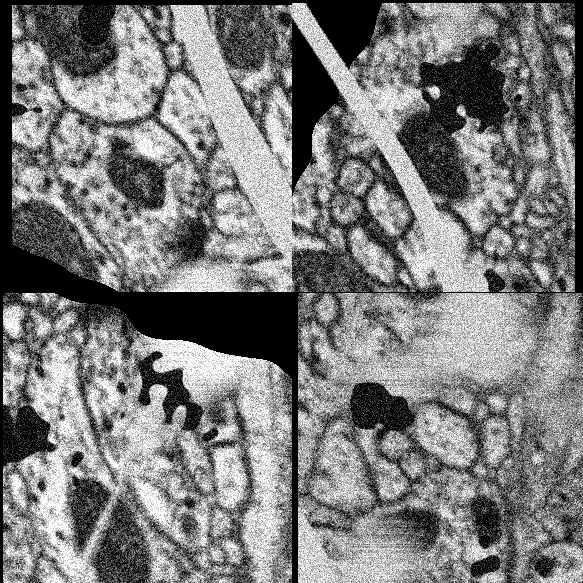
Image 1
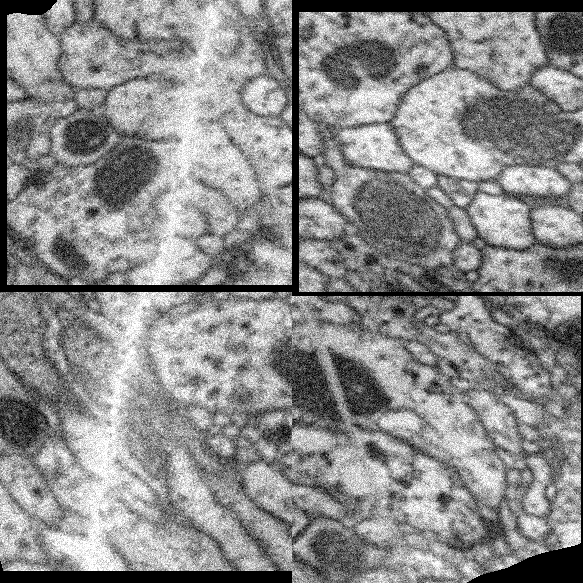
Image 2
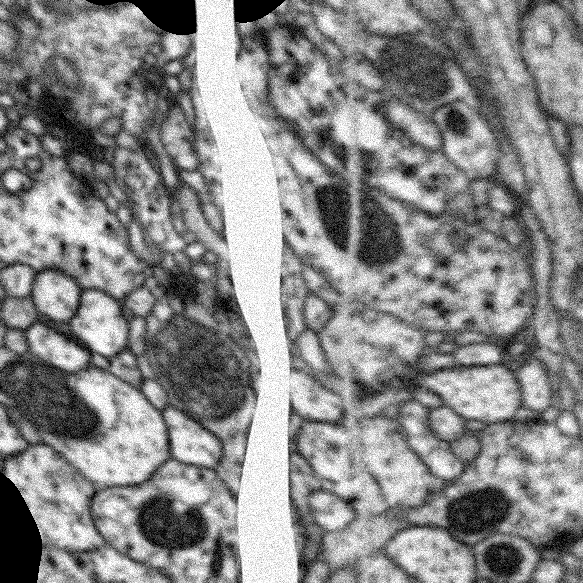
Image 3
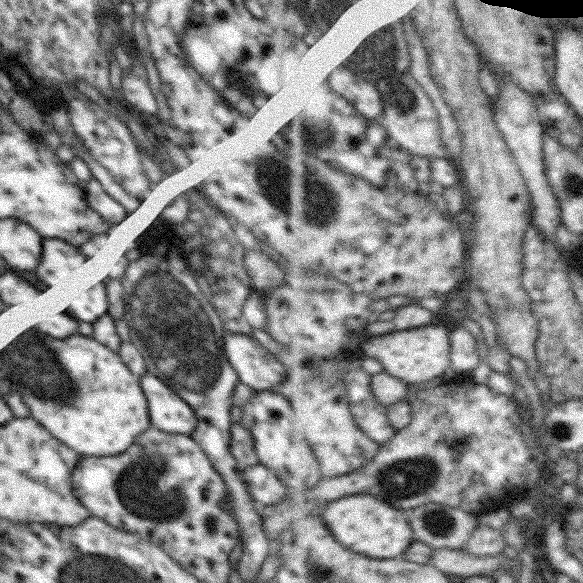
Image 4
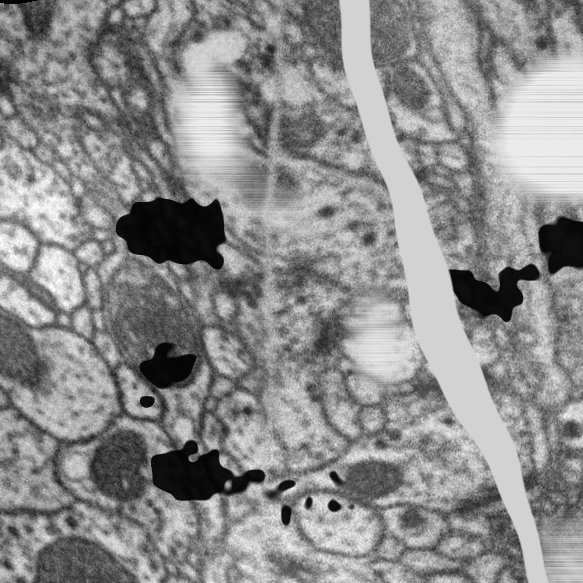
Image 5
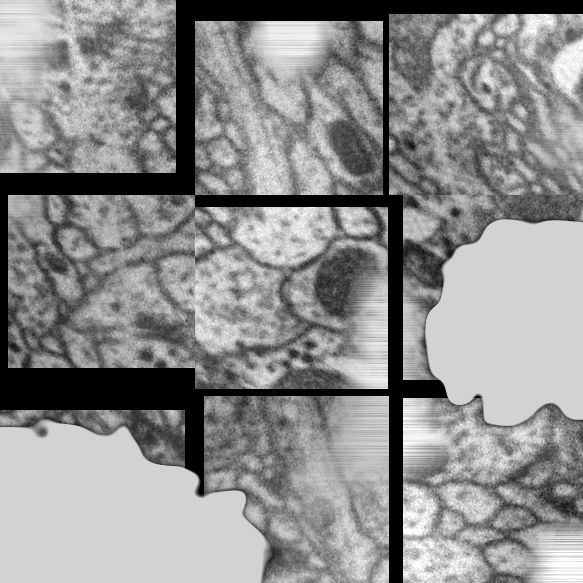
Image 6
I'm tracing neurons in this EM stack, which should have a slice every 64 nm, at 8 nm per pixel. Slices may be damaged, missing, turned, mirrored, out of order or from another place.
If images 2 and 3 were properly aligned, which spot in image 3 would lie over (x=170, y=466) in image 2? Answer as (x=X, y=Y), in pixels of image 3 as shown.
(x=553, y=199)

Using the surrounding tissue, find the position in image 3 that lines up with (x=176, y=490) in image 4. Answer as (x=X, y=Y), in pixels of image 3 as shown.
(x=189, y=516)

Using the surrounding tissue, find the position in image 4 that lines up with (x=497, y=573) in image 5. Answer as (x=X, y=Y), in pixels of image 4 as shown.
(x=520, y=573)

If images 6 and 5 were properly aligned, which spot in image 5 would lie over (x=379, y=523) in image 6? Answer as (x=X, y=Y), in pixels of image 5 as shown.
(x=579, y=360)

